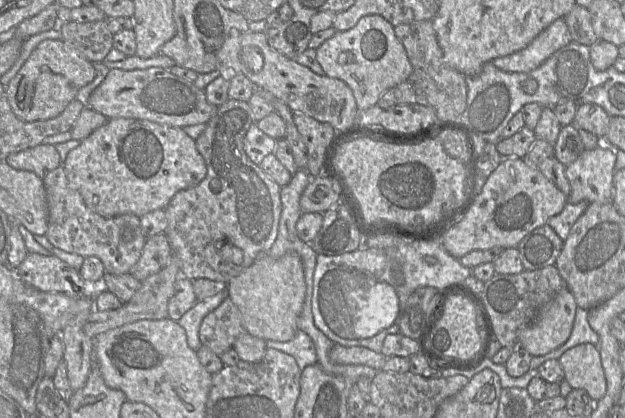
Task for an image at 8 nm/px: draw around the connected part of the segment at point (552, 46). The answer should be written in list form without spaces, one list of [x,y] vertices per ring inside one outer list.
[[[558,19],[524,49],[491,62],[504,72],[527,73],[538,68],[551,55],[571,42],[572,38],[565,19]]]

